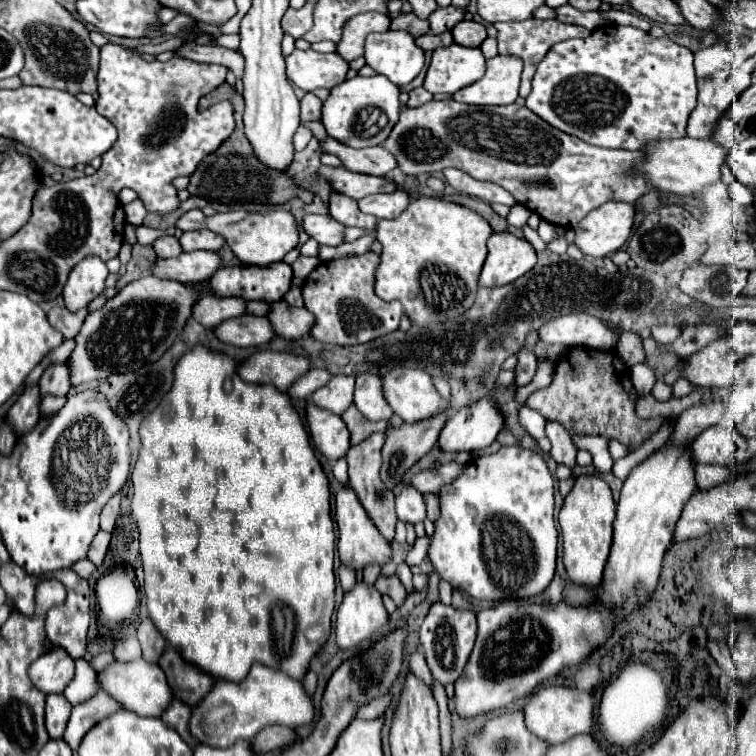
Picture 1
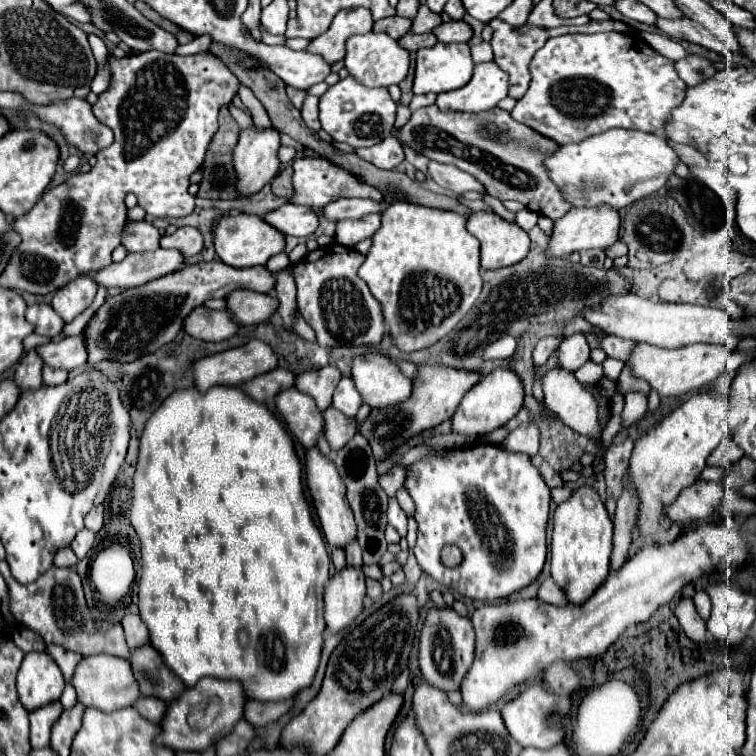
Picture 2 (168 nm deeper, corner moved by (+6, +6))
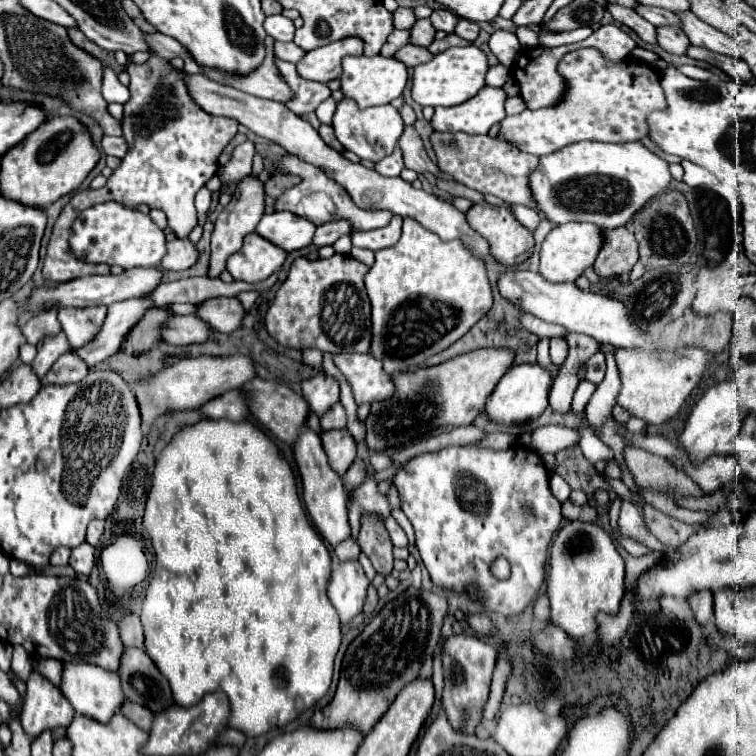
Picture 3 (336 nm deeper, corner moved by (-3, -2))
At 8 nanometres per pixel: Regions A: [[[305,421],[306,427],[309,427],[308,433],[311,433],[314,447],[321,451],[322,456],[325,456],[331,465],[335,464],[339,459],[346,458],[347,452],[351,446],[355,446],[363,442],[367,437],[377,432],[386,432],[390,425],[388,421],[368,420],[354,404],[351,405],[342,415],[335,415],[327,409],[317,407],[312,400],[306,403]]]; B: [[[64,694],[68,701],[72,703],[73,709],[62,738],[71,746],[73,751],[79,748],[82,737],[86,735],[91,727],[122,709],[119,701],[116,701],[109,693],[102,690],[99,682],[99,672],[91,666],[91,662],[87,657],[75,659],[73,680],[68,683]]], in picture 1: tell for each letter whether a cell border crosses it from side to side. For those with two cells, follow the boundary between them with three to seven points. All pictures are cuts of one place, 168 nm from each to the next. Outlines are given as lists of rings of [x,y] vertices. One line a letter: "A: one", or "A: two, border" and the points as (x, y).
A: two, border (341, 415), (341, 419), (350, 434), (350, 443), (352, 445)
B: two, border (101, 690), (87, 699), (73, 706)

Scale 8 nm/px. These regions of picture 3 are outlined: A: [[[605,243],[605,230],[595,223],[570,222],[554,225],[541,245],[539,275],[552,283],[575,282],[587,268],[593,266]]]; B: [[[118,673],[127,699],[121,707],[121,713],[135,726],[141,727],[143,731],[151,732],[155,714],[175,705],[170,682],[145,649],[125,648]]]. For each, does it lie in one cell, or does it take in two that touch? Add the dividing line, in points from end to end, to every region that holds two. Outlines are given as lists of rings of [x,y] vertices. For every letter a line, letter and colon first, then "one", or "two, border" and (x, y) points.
A: one
B: two, border (127, 700), (139, 702), (154, 714)

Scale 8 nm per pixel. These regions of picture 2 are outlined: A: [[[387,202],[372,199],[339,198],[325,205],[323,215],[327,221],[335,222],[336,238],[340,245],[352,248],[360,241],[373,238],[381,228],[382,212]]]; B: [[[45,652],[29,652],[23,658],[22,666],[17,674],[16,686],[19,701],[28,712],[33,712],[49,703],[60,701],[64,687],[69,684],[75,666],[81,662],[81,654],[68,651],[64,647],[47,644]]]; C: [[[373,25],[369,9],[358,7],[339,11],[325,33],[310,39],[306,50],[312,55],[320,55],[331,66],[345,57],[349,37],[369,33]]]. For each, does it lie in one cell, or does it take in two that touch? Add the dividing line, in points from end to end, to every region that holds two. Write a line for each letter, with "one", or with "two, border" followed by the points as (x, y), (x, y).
A: two, border (381, 212), (375, 211), (353, 219), (344, 218), (336, 223)
B: two, border (44, 653), (48, 654), (58, 666), (66, 683)
C: one

